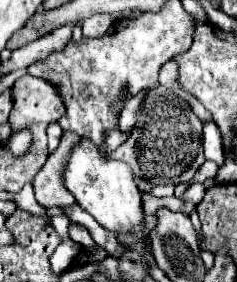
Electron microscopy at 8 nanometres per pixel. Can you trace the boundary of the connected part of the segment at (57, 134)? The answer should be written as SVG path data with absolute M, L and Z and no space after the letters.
M52 122L48 125L47 136L49 153L52 153L58 147L62 134L63 130L58 122Z

